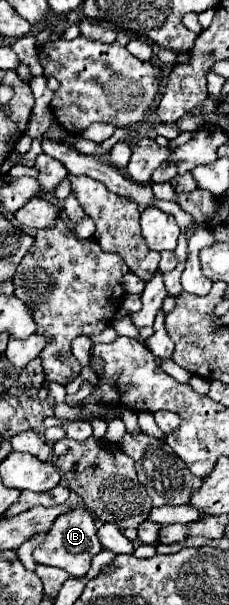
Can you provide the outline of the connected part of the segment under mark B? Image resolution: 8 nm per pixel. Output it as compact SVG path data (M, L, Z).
M78 503L78 505L72 507L72 511L60 515L60 517L52 523L52 527L50 527L46 539L34 549L32 557L34 557L34 561L40 563L40 565L60 567L60 569L64 569L66 573L70 573L70 575L74 575L74 577L84 577L84 573L90 569L90 559L92 559L92 555L98 553L98 551L102 551L102 547L100 547L100 541L98 541L98 537L96 537L96 521L94 521L94 517Z

